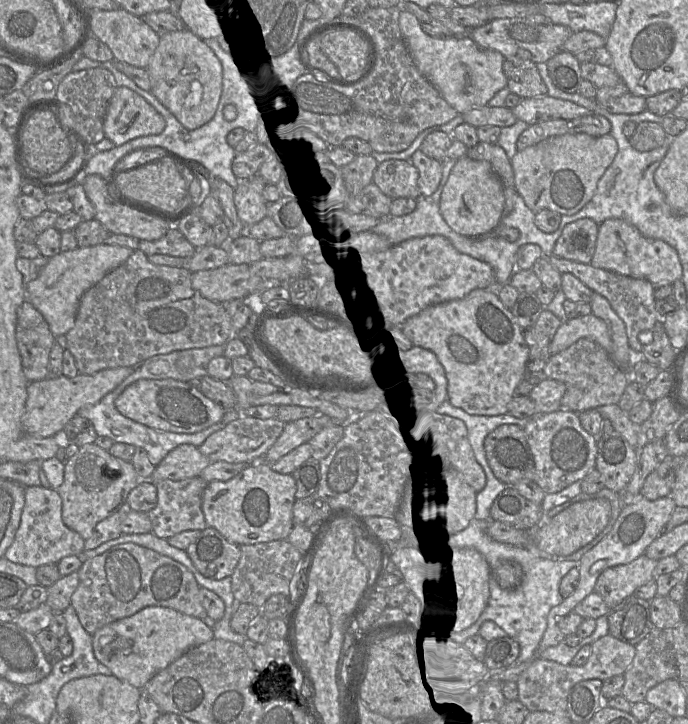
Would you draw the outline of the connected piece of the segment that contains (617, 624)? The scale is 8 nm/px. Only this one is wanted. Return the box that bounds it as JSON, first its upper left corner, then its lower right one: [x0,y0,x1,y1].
[607,595,655,646]

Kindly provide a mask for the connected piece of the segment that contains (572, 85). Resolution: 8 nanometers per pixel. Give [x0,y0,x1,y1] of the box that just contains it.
[546,50,583,93]

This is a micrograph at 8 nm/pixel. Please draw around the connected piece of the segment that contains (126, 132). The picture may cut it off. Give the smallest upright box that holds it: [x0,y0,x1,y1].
[103,87,166,146]

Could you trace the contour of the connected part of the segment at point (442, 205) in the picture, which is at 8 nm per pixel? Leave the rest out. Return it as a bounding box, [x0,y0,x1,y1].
[439,155,504,237]

